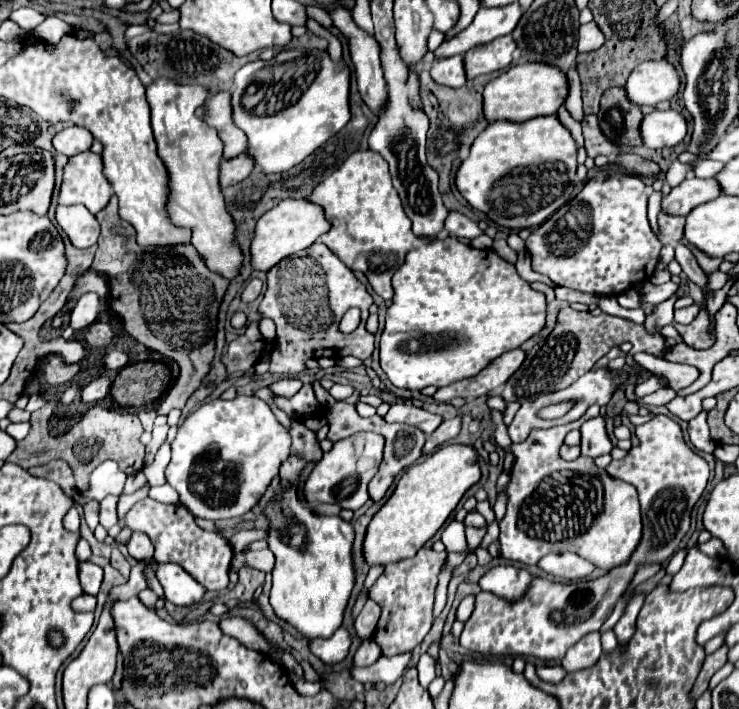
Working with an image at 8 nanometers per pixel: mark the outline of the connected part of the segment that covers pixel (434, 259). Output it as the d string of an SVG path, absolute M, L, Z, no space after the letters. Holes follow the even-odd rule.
M455 238L437 240L425 248L409 252L405 264L393 274L393 289L393 304L387 308L385 330L379 342L379 358L383 372L397 388L441 388L455 380L477 376L491 360L503 352L519 348L545 326L545 296L531 290L529 282L517 274L513 264L501 260L493 250L475 250ZM423 338L435 340L435 348L431 350L427 344L415 344L415 340ZM395 348L409 348L411 352L395 352Z

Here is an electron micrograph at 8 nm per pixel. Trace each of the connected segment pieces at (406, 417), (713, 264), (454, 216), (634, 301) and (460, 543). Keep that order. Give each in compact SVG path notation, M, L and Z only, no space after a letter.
M395 402L395 404L391 404L389 412L385 414L385 420L387 420L387 422L403 422L403 424L417 426L417 428L421 428L425 434L431 434L431 432L443 422L441 416L431 414L431 412L427 412L427 410L423 410L423 408L417 408L417 406L405 404L405 402Z
M691 248L693 252L695 252L695 258L699 260L699 266L707 272L707 274L711 274L711 272L715 272L717 268L719 268L719 264L721 264L721 260L711 260L709 256L703 256L703 252L699 252L697 248Z
M449 212L447 220L445 220L445 230L447 230L451 236L469 238L469 240L473 240L473 238L477 238L477 236L481 234L479 226L477 226L473 220L469 220L467 216L459 214L459 212Z
M633 287L619 294L617 296L617 300L621 306L627 309L628 308L633 309L642 306L641 295Z
M453 520L445 530L443 530L443 536L441 536L445 548L449 552L463 552L467 550L467 544L465 544L465 526L457 520Z

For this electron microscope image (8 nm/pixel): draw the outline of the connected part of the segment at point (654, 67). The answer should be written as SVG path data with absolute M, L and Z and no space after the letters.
M643 62L627 78L625 92L629 102L655 106L661 100L671 100L679 90L679 76L675 68L665 62Z

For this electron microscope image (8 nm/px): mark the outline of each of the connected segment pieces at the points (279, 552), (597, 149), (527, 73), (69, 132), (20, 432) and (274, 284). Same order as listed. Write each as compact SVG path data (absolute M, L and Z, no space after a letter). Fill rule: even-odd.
M305 384L291 398L275 394L273 404L291 416L291 454L279 468L279 478L285 486L277 490L263 512L267 518L267 544L275 554L275 568L271 572L271 606L279 618L293 624L305 638L329 638L341 626L343 610L353 590L355 576L351 544L355 534L351 522L345 522L341 516L319 516L307 508L307 502L297 486L303 468L323 456L317 434L305 426L307 418L323 414L323 406L315 398L311 384Z
M585 114L583 120L581 120L581 126L583 126L583 138L585 138L585 150L591 158L595 158L597 154L619 154L621 150L607 142L605 136L599 132L599 124L597 124L597 116L595 114Z
M515 64L507 68L503 74L493 78L483 90L483 114L485 120L509 120L509 122L525 122L535 116L555 114L557 108L567 98L567 76L559 68L551 68L547 64Z
M69 126L63 128L61 132L57 132L53 136L53 146L57 152L65 154L65 156L75 156L79 152L85 152L91 148L93 136L89 130L81 128L81 126Z
M22 422L18 425L13 425L11 428L8 428L7 433L13 437L16 441L24 439L30 430L30 422Z
M321 242L311 244L307 250L297 252L281 260L275 268L267 272L267 292L259 306L265 318L277 324L277 350L271 356L273 374L299 374L309 358L341 358L345 354L365 360L373 352L373 334L367 332L365 322L369 316L369 306L373 304L371 294L365 284ZM325 296L329 308L325 308ZM357 306L361 310L361 324L351 334L339 332L339 320L347 308Z

